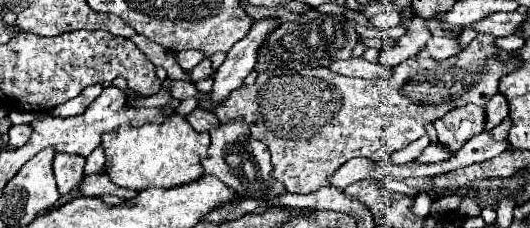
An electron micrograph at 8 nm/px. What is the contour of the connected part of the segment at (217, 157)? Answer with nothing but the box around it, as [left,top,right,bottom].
[203,121,287,201]

